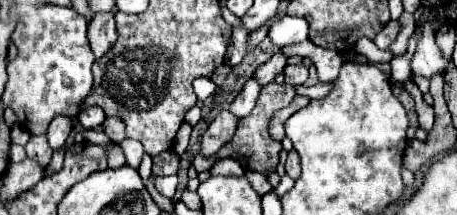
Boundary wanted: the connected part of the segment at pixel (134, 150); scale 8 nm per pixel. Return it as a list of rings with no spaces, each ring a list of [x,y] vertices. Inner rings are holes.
[[[133,139],[121,141],[119,145],[121,145],[123,153],[127,155],[127,165],[131,165],[131,167],[137,169],[141,165],[141,161],[143,161],[143,155],[145,155],[143,145],[139,145],[139,141],[133,141]]]

